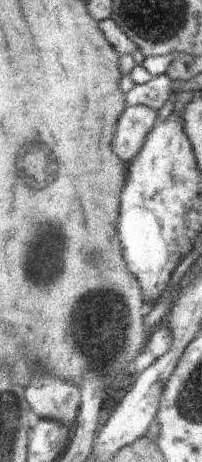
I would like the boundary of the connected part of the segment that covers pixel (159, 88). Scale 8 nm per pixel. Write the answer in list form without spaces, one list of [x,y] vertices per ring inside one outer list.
[[[165,74],[157,78],[152,77],[145,84],[133,86],[124,96],[126,105],[143,105],[158,111],[169,100],[171,94],[171,78]]]

